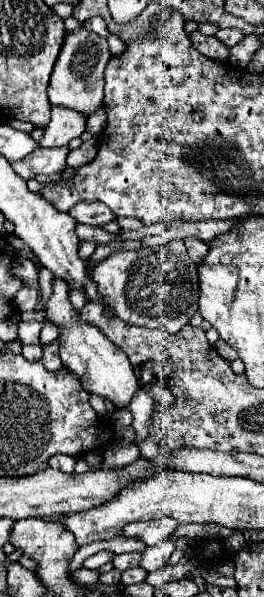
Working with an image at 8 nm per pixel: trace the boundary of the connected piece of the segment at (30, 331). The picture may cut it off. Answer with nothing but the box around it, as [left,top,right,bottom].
[19,322,43,346]

